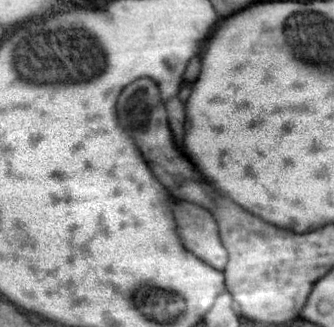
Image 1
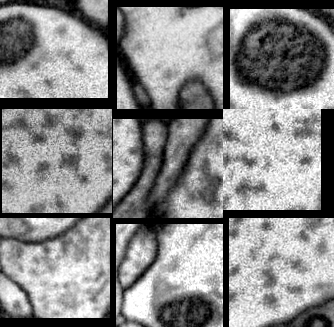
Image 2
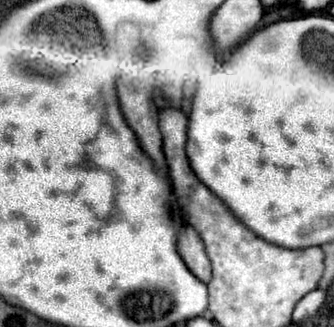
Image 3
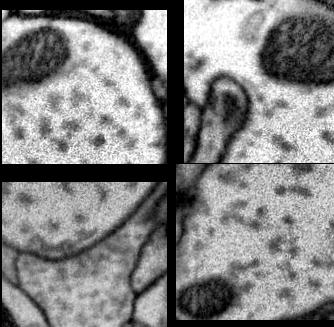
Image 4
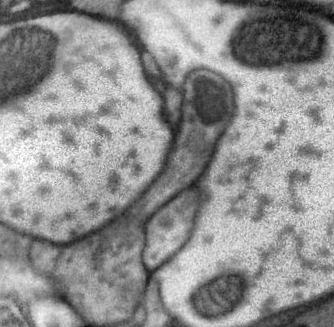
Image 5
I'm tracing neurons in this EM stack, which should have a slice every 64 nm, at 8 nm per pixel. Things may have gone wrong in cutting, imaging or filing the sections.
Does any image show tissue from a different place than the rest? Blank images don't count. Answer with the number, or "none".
none

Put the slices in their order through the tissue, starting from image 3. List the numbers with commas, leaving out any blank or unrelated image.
3, 2, 4, 1, 5

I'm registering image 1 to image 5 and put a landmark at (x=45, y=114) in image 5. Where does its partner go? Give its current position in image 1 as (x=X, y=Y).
(x=304, y=100)

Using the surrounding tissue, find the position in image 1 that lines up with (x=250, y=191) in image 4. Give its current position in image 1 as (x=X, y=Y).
(x=111, y=197)

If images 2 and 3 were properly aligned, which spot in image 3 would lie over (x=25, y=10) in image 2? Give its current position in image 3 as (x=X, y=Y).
(x=311, y=22)

